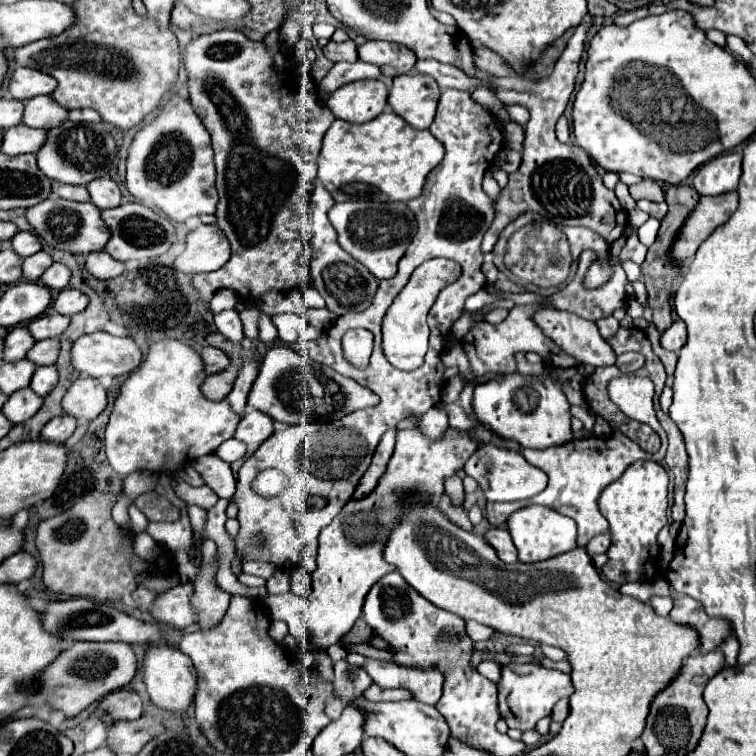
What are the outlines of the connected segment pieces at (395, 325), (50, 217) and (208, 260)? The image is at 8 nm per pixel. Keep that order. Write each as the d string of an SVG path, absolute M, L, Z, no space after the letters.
M433 259L419 265L409 283L403 287L403 291L395 297L393 305L389 307L385 319L383 319L383 353L391 365L395 365L401 371L413 371L419 365L423 365L425 353L427 353L427 339L429 339L429 327L425 323L425 317L435 303L435 297L445 285L453 283L461 274L461 267L451 259Z
M45 199L35 207L27 209L27 221L33 225L35 233L51 247L71 251L71 253L91 253L91 251L101 251L109 237L111 231L101 219L101 211L93 203L75 203L75 201L65 201L65 199Z
M199 225L187 235L185 251L175 259L175 267L183 273L207 273L223 267L231 257L231 247L217 225Z

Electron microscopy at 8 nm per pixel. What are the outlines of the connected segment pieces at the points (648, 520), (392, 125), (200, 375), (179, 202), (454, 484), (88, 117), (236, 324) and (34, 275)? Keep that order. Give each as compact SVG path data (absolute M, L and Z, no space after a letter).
M637 461L629 465L629 469L611 485L607 485L599 495L599 511L611 525L611 547L607 549L609 561L603 567L605 579L611 583L623 585L627 581L649 581L655 575L655 559L659 557L659 545L657 545L657 533L667 525L667 485L669 477L667 471L653 461Z
M385 111L373 121L351 125L335 119L323 137L319 155L319 179L335 201L355 199L359 183L383 193L385 201L411 201L421 195L425 177L441 163L441 141L431 131L417 131L393 111Z
M163 339L149 347L145 361L121 385L119 397L105 429L105 453L115 473L127 477L135 471L147 469L151 473L161 473L177 465L187 465L201 455L215 453L223 441L235 435L239 417L231 413L229 403L213 403L203 397L199 387L205 377L207 375L203 369L203 359L189 345L177 339Z
M173 95L161 113L135 135L127 157L125 187L137 201L161 209L177 223L193 215L215 213L217 189L211 139L187 99Z
M457 475L445 479L444 490L445 493L451 497L456 505L462 503L465 491L462 479L459 478Z
M75 109L69 113L69 119L75 123L97 123L97 121L101 121L99 113L93 109Z
M235 309L217 313L215 315L215 325L217 325L219 333L225 339L229 339L231 343L241 343L243 341L243 327L241 327L241 319L239 319Z
M39 251L23 261L23 277L27 281L37 281L45 269L53 265L53 257L47 251Z

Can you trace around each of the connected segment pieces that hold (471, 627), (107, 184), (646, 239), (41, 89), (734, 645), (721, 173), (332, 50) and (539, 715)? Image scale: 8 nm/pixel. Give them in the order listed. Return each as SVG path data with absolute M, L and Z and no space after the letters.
M467 619L465 623L467 623L467 635L469 635L475 643L477 643L477 641L485 641L485 639L489 639L489 637L495 635L495 629L491 629L491 627L487 627L487 625L481 625L481 623L473 621L473 619Z
M95 179L87 185L87 191L91 195L91 201L99 207L99 209L111 209L111 207L119 207L121 205L121 191L119 185L109 179Z
M650 217L644 225L637 229L639 240L649 248L657 239L659 227L660 221Z
M19 67L9 81L9 93L19 101L27 101L37 95L51 95L55 91L55 85L57 81L53 77L47 77L45 73L29 67Z
M731 635L731 637L721 645L721 651L725 653L727 665L735 665L735 657L739 655L739 641L735 641L735 635Z
M723 153L701 165L693 177L693 189L699 195L723 195L737 191L741 177L741 153Z
M329 41L323 47L323 53L333 63L339 63L339 61L353 63L353 61L357 61L357 45L353 41L345 41L345 43L333 43L333 41Z
M507 663L501 667L501 679L497 681L499 689L499 713L507 721L509 729L519 729L519 731L531 731L535 729L537 721L547 717L553 709L553 705L561 697L569 697L573 693L571 677L567 673L561 673L557 669L545 669L541 665L529 663L529 665L519 665L519 663Z

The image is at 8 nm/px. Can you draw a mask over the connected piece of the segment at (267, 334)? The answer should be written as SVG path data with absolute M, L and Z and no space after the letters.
M261 315L261 321L259 321L259 341L271 343L275 339L277 339L277 329L271 323L271 317L269 315Z

